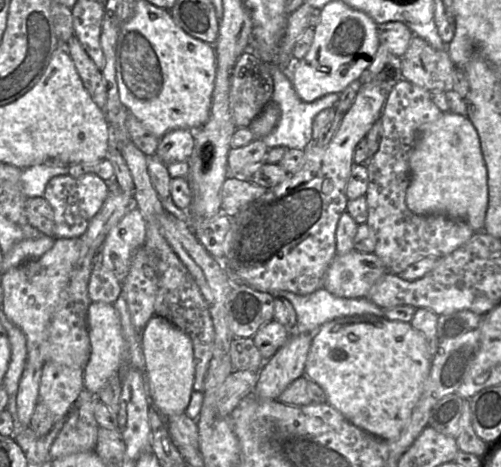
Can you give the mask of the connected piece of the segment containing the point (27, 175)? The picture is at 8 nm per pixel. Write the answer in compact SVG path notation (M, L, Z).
M44 163L22 169L21 183L25 196L44 197L48 182L57 176L68 175L67 167L62 163Z

